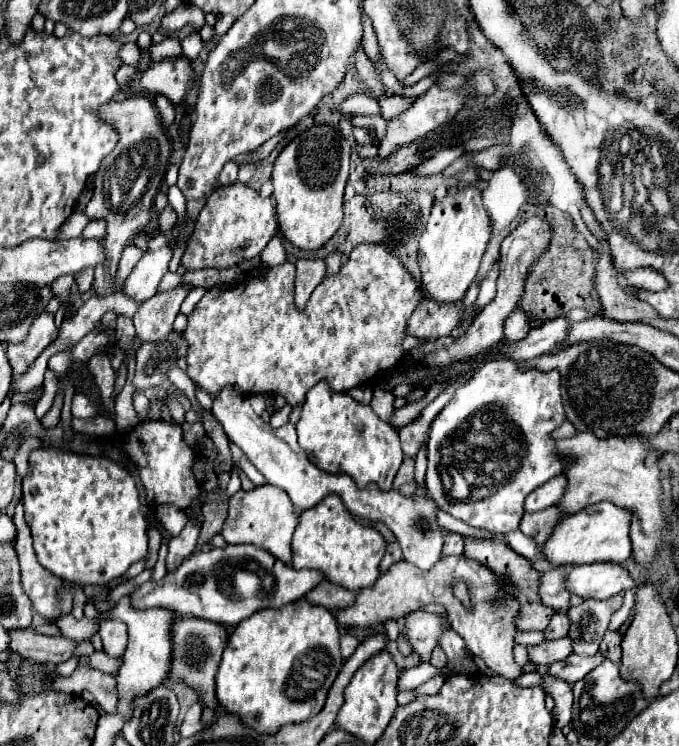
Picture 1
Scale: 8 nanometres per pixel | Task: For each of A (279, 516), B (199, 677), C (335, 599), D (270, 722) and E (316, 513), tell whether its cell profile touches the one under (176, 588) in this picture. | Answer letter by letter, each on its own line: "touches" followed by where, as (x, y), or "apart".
A: touches (263, 549)
B: touches (203, 618)
C: touches (313, 588)
D: touches (269, 608)
E: touches (309, 568)

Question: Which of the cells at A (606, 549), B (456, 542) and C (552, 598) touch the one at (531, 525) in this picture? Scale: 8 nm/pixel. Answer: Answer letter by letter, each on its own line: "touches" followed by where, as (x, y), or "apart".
A: touches (551, 530)
B: apart
C: apart

